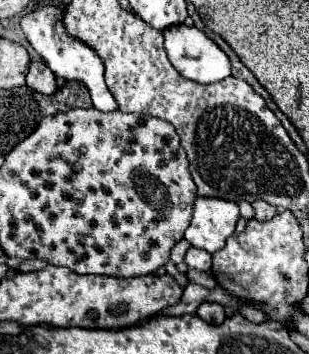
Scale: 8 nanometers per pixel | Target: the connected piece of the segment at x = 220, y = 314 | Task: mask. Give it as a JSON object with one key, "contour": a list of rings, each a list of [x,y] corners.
{"contour":[[[208,301],[200,303],[200,307],[196,309],[196,315],[202,317],[204,321],[208,321],[208,323],[222,323],[226,319],[224,307],[218,305],[218,303],[208,303]]]}

